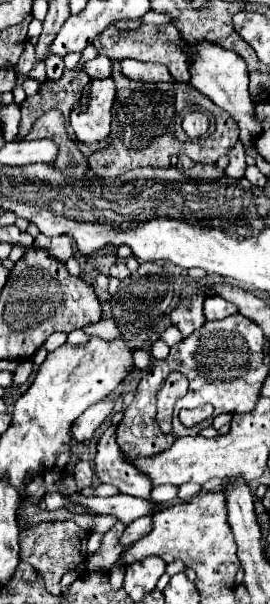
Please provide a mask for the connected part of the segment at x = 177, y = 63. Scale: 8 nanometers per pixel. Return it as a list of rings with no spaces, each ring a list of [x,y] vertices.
[[[144,25],[136,31],[120,31],[120,29],[108,27],[106,33],[100,33],[92,43],[94,43],[94,47],[98,49],[100,55],[106,55],[112,61],[116,61],[116,59],[136,59],[136,61],[162,63],[170,69],[172,77],[178,83],[190,81],[190,73],[188,73],[190,57],[188,57],[188,53],[184,53],[178,47],[178,45],[182,45],[182,37],[180,37],[180,33],[174,25],[158,25],[158,27],[156,25]]]

